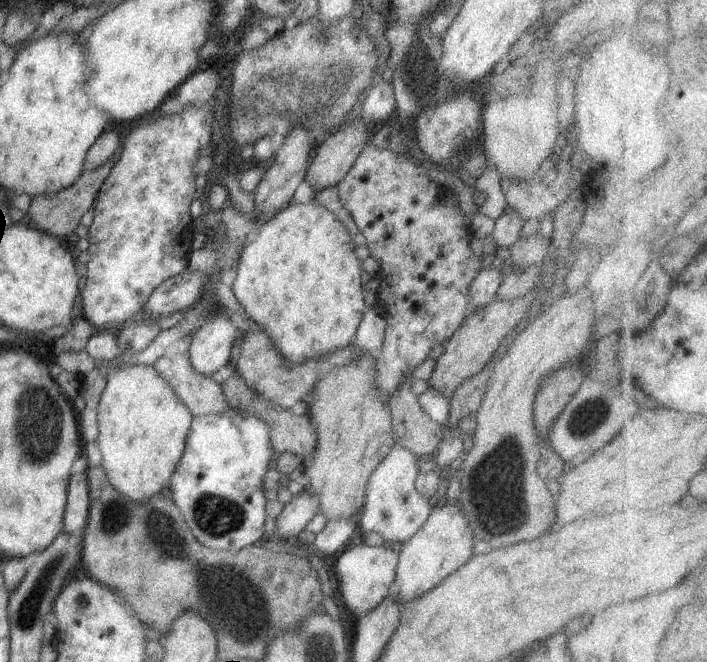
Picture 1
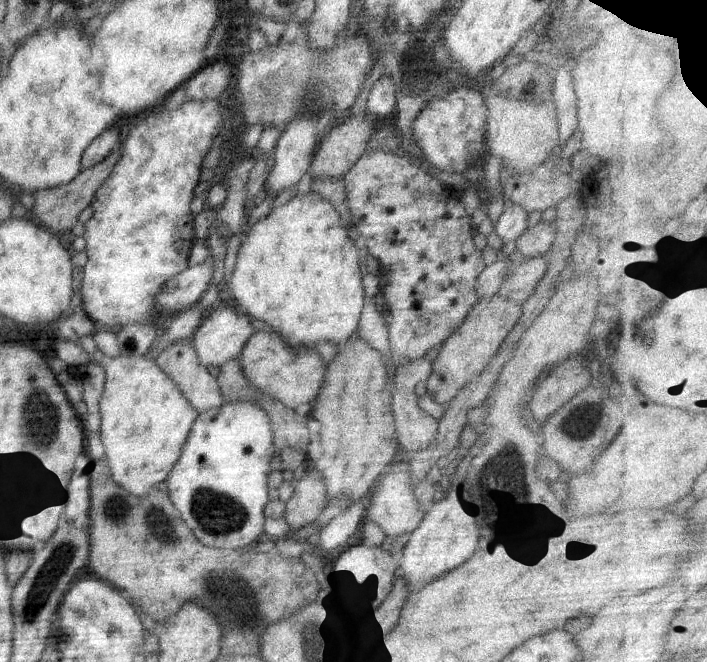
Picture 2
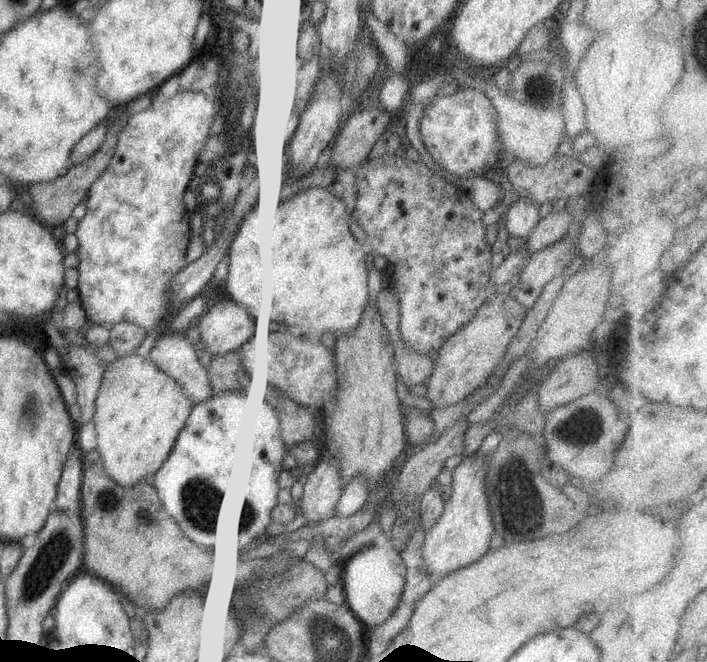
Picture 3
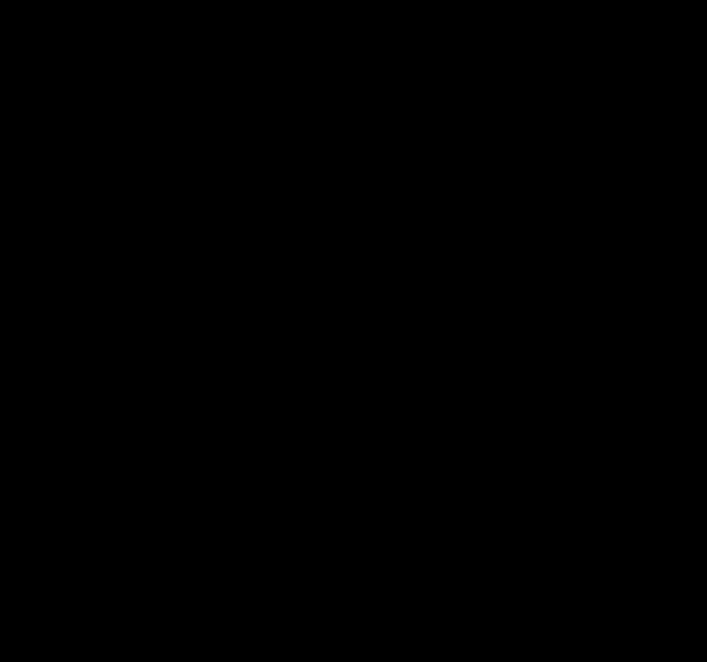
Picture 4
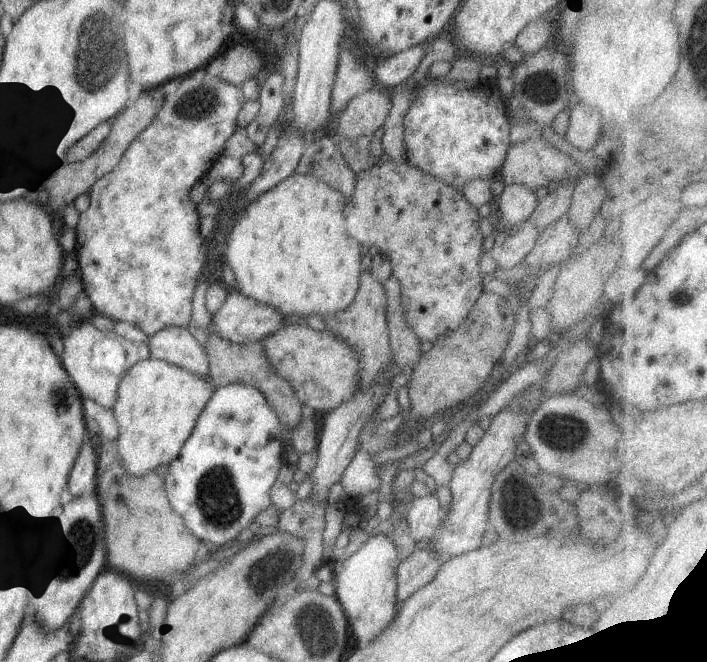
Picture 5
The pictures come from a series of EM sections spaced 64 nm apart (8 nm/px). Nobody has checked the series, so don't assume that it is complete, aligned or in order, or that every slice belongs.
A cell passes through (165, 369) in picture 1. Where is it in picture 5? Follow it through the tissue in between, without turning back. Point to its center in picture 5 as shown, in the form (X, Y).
(176, 345)

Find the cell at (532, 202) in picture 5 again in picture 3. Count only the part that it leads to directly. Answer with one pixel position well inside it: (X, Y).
(524, 217)

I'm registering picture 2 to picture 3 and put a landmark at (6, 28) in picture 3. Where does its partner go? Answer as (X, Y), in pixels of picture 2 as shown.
(20, 30)

